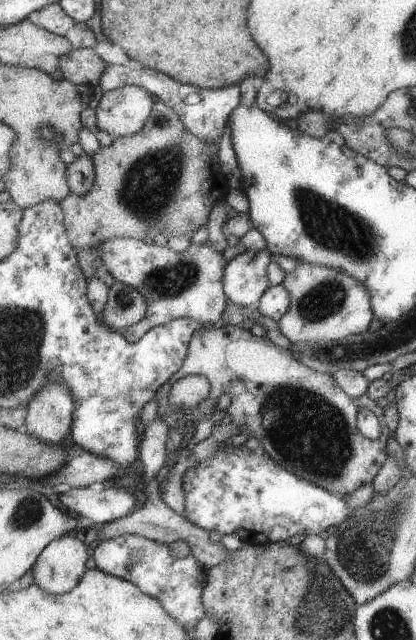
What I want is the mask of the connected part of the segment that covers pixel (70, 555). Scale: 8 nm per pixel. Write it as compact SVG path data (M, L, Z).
M77 537L55 539L32 568L34 584L51 594L71 592L85 576L89 549Z

